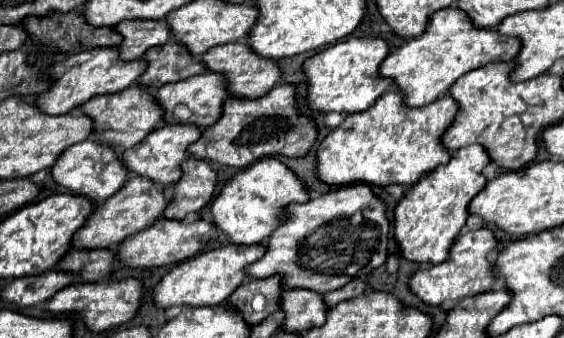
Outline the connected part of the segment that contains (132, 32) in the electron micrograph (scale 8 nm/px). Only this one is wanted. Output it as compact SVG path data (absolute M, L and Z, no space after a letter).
M145 20L145 22L119 22L115 30L123 36L119 48L121 60L139 60L145 50L161 46L171 38L169 26L165 20Z

